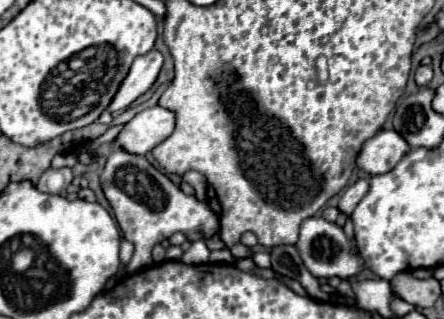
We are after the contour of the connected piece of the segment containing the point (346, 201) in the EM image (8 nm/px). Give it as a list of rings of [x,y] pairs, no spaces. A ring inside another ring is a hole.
[[[357,180],[353,186],[349,186],[347,190],[345,190],[345,194],[341,196],[341,200],[339,200],[339,212],[343,212],[343,214],[351,214],[353,210],[355,210],[355,206],[359,204],[359,200],[365,196],[365,192],[367,192],[367,180]]]

